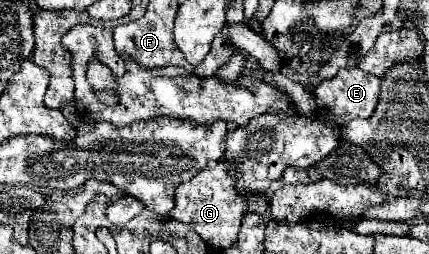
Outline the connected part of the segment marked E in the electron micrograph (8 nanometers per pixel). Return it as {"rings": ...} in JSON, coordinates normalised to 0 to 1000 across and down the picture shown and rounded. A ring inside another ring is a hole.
{"rings":[[[795,272],[772,319],[753,319],[753,335],[739,335],[730,350],[734,406],[744,437],[781,476],[786,492],[809,492],[828,461],[865,461],[869,429],[879,413],[879,374],[883,374],[883,303],[846,287],[841,272]]]}

